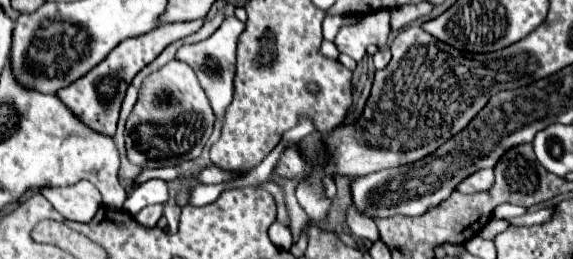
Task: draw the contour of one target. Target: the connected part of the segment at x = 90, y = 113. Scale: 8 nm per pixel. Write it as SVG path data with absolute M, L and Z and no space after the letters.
M204 19L186 21L186 23L164 23L156 29L152 29L150 33L144 33L142 37L122 41L122 45L118 45L118 49L114 49L114 53L110 53L110 57L106 57L106 61L102 61L102 65L98 65L90 73L86 73L86 77L82 77L82 81L74 81L74 85L68 85L66 89L60 89L56 95L62 99L62 103L66 103L66 107L70 111L74 111L94 131L114 135L120 105L122 105L122 99L126 95L126 89L128 89L130 81L150 61L154 61L158 57L158 53L162 53L162 49L166 49L166 45L170 45L178 39L184 39L186 35L196 33L202 27L202 21Z

